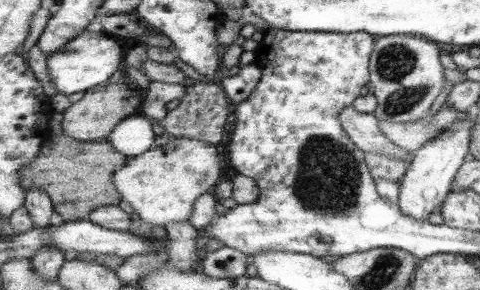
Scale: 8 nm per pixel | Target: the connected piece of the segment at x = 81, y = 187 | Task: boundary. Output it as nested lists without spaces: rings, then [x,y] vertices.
[[[67,135],[52,138],[45,143],[37,159],[20,170],[20,185],[27,191],[37,188],[46,192],[53,201],[60,221],[89,220],[92,212],[105,205],[117,205],[123,199],[115,185],[114,176],[117,170],[127,166],[129,159],[121,154],[108,140],[83,142]]]

